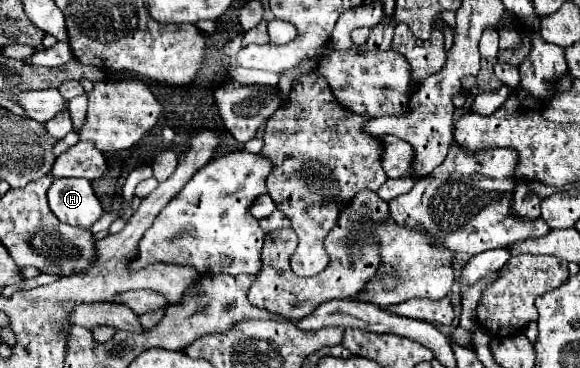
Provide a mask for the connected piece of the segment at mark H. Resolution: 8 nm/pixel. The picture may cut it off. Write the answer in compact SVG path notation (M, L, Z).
M55 179L47 197L55 217L73 227L89 229L103 213L87 179Z

